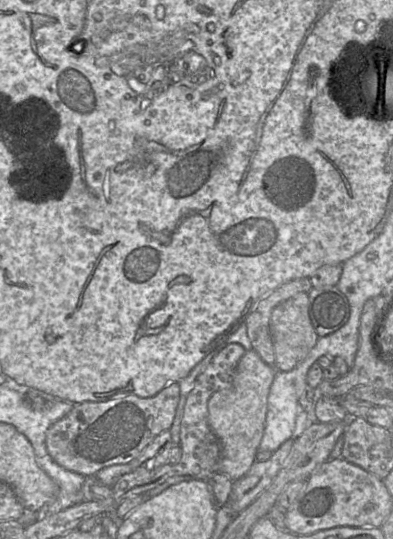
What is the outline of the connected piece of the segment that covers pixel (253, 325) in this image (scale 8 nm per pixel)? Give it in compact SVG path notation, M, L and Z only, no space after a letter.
M300 278L285 283L262 298L248 315L244 324L252 349L271 367L275 364L275 354L269 331L269 321L273 309L298 293L308 293L313 288L309 278Z

